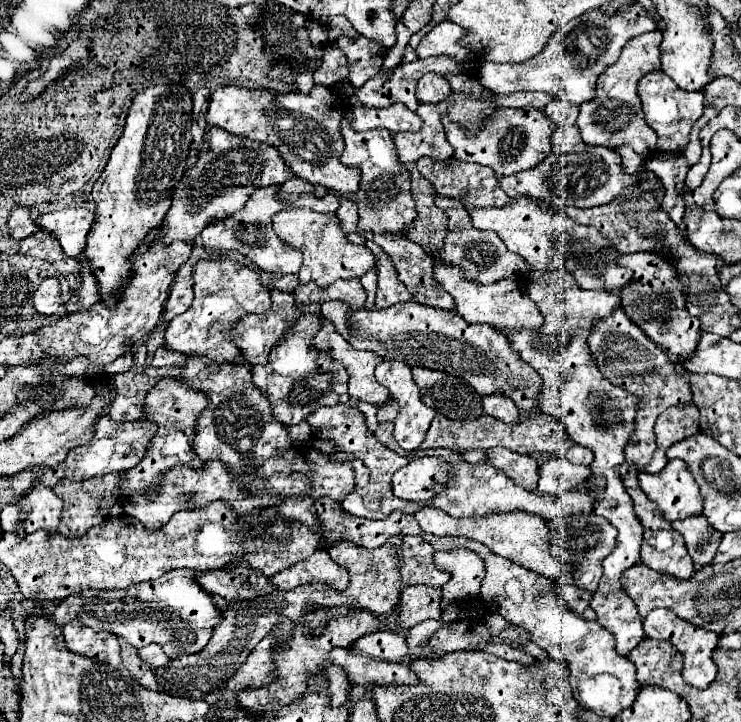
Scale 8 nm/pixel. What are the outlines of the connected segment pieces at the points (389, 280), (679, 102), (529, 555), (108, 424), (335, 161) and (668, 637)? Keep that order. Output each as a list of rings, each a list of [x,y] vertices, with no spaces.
[[[381,251],[375,257],[375,265],[377,265],[377,299],[375,299],[375,307],[383,309],[383,307],[391,307],[399,301],[411,301],[411,295],[409,295],[407,287],[397,279],[397,271],[395,271],[389,255]]]
[[[655,71],[639,81],[639,97],[643,103],[645,121],[657,133],[657,151],[681,153],[689,143],[693,123],[703,115],[703,91],[683,91],[663,71]]]
[[[423,507],[421,511],[417,511],[417,523],[425,533],[431,535],[439,535],[439,537],[467,537],[471,541],[479,541],[483,545],[487,545],[493,553],[511,559],[513,563],[531,569],[535,573],[541,573],[553,581],[567,577],[573,573],[573,565],[565,567],[559,561],[555,561],[549,553],[549,533],[547,533],[547,525],[541,517],[535,517],[531,513],[519,513],[519,511],[511,511],[511,513],[493,513],[487,517],[471,517],[471,519],[453,519],[451,515],[435,509],[435,507]]]
[[[103,415],[97,425],[95,425],[95,437],[77,449],[71,449],[67,459],[55,467],[55,469],[35,469],[35,481],[37,483],[45,483],[45,485],[55,485],[55,481],[67,477],[73,481],[83,481],[83,479],[91,479],[91,477],[101,477],[105,473],[119,473],[119,471],[127,471],[131,467],[135,467],[147,451],[147,445],[151,441],[151,437],[155,435],[157,425],[151,425],[151,421],[147,419],[139,419],[139,421],[111,421],[111,417]]]
[[[315,85],[309,93],[271,93],[267,89],[221,87],[211,95],[205,117],[209,125],[221,127],[227,133],[275,145],[287,167],[309,183],[319,183],[325,189],[339,193],[353,193],[359,189],[359,167],[347,167],[339,161],[343,153],[343,111],[339,97],[329,87]]]
[[[653,609],[645,621],[643,621],[643,627],[645,627],[645,637],[651,637],[651,639],[663,639],[663,641],[671,641],[671,645],[675,645],[675,649],[683,655],[683,663],[685,665],[682,669],[682,677],[686,683],[697,687],[697,689],[705,689],[713,679],[715,679],[715,673],[717,673],[717,665],[711,657],[717,641],[719,641],[719,635],[717,633],[711,633],[711,631],[705,631],[705,629],[699,629],[679,617],[675,617],[675,613],[671,613],[669,609]]]

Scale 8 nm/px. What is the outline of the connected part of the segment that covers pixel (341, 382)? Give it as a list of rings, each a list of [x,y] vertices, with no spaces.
[[[307,313],[303,319],[297,319],[287,331],[283,341],[273,345],[267,365],[253,367],[253,383],[269,397],[273,415],[283,425],[301,423],[309,413],[325,405],[337,405],[339,397],[347,393],[349,373],[343,369],[343,363],[335,361],[329,353],[315,351],[313,339],[321,329],[321,319],[315,313]]]

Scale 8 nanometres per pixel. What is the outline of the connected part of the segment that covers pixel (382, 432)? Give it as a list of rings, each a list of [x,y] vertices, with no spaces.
[[[385,421],[385,423],[379,423],[379,427],[375,429],[375,437],[389,449],[393,449],[395,453],[399,453],[399,445],[393,437],[393,423],[391,421]]]

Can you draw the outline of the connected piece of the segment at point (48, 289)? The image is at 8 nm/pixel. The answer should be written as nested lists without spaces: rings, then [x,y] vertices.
[[[43,279],[39,289],[35,291],[33,305],[43,315],[55,315],[59,311],[59,307],[63,305],[59,281],[57,279]]]

